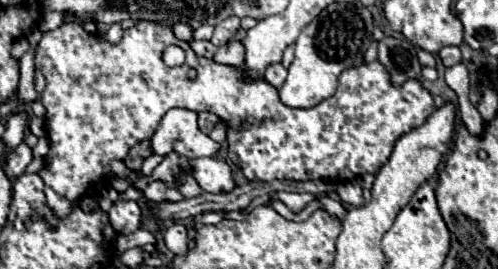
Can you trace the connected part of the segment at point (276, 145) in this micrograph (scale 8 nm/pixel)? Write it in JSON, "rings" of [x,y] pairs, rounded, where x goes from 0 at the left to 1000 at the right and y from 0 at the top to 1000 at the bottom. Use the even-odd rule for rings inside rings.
{"rings":[[[135,82],[135,89],[127,89],[127,97],[114,104],[114,112],[86,119],[86,134],[82,134],[78,164],[74,164],[74,193],[70,193],[70,253],[82,260],[86,283],[90,283],[90,297],[94,297],[94,327],[86,335],[82,387],[86,387],[90,409],[94,409],[94,424],[90,424],[90,461],[94,461],[94,506],[98,506],[94,625],[90,625],[90,610],[86,610],[86,625],[82,625],[74,647],[78,647],[78,654],[86,662],[86,677],[90,677],[94,758],[98,758],[98,773],[106,781],[106,796],[110,796],[114,810],[139,803],[139,788],[147,781],[151,751],[163,743],[179,706],[203,706],[203,714],[207,714],[207,706],[215,699],[215,684],[209,684],[209,677],[213,662],[219,662],[219,647],[223,647],[223,617],[219,617],[219,610],[223,610],[227,595],[251,595],[255,572],[259,572],[259,558],[263,558],[271,535],[279,535],[283,520],[303,513],[307,491],[315,483],[323,439],[327,439],[327,431],[335,424],[335,409],[343,409],[343,401],[376,401],[376,409],[388,409],[388,416],[408,416],[408,409],[412,409],[412,416],[428,416],[428,424],[436,424],[444,446],[452,446],[452,454],[460,461],[456,528],[460,528],[460,580],[464,580],[464,595],[488,632],[488,647],[492,647],[496,662],[504,662],[504,669],[532,669],[532,677],[544,677],[544,669],[637,669],[637,662],[669,669],[669,654],[681,654],[681,647],[693,639],[693,632],[701,632],[709,654],[725,654],[725,647],[737,647],[737,639],[741,639],[741,647],[757,647],[757,639],[777,610],[777,595],[781,595],[781,580],[785,580],[785,565],[789,565],[793,528],[797,528],[809,498],[817,498],[817,491],[825,491],[829,476],[841,476],[845,461],[853,461],[853,446],[869,424],[869,364],[865,364],[865,349],[861,349],[837,297],[821,297],[821,312],[809,312],[805,327],[797,327],[797,320],[781,312],[781,283],[773,283],[773,253],[765,253],[765,238],[757,238],[757,230],[729,238],[729,245],[717,245],[717,253],[697,253],[693,268],[685,268],[677,342],[673,342],[665,364],[649,372],[641,394],[616,401],[616,409],[612,409],[612,401],[580,401],[580,394],[564,387],[556,335],[552,335],[544,312],[532,312],[532,297],[512,297],[508,312],[492,312],[492,297],[484,297],[480,253],[460,253],[460,245],[436,238],[436,230],[416,223],[416,216],[396,216],[392,193],[380,178],[376,156],[363,156],[363,149],[355,149],[355,141],[347,134],[343,97],[323,97],[323,89],[307,89],[307,82],[279,82],[271,104],[251,112],[243,156],[235,156],[235,164],[223,164],[211,134],[175,126],[175,119],[163,104],[163,89],[155,89],[155,82]],[[339,164],[363,171],[363,178],[371,186],[376,216],[371,216],[371,238],[367,238],[367,245],[343,253],[343,245],[335,245],[335,238],[327,230],[323,208],[327,208],[331,171],[339,171]],[[380,253],[400,260],[400,283],[396,283],[392,297],[384,297],[384,290],[376,283]]]}

